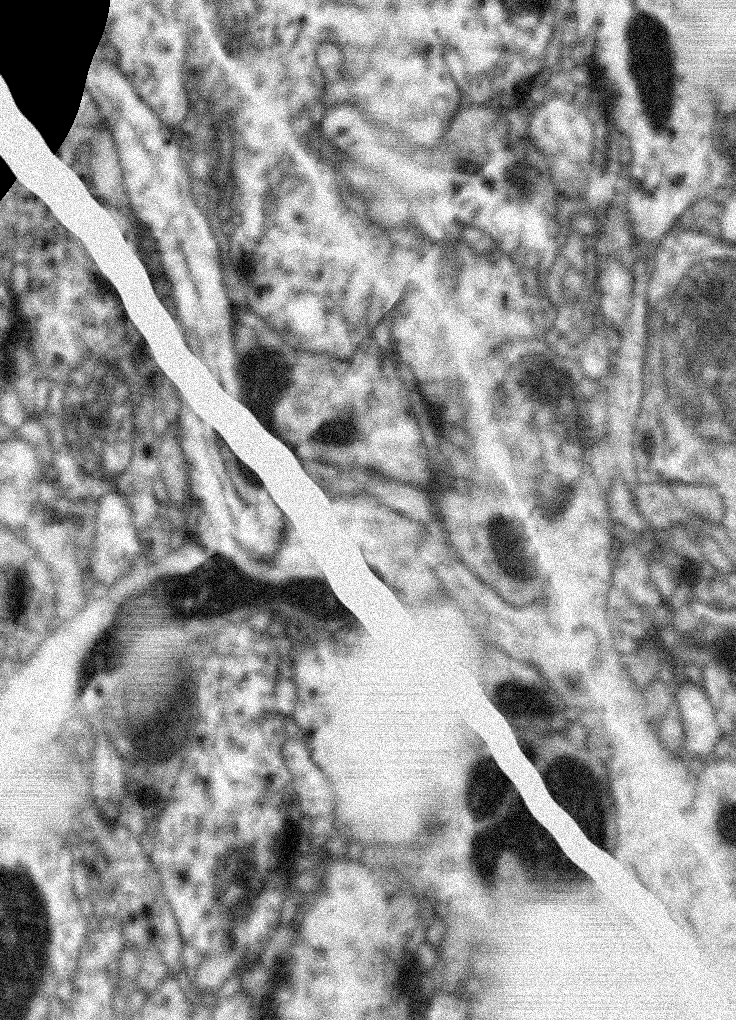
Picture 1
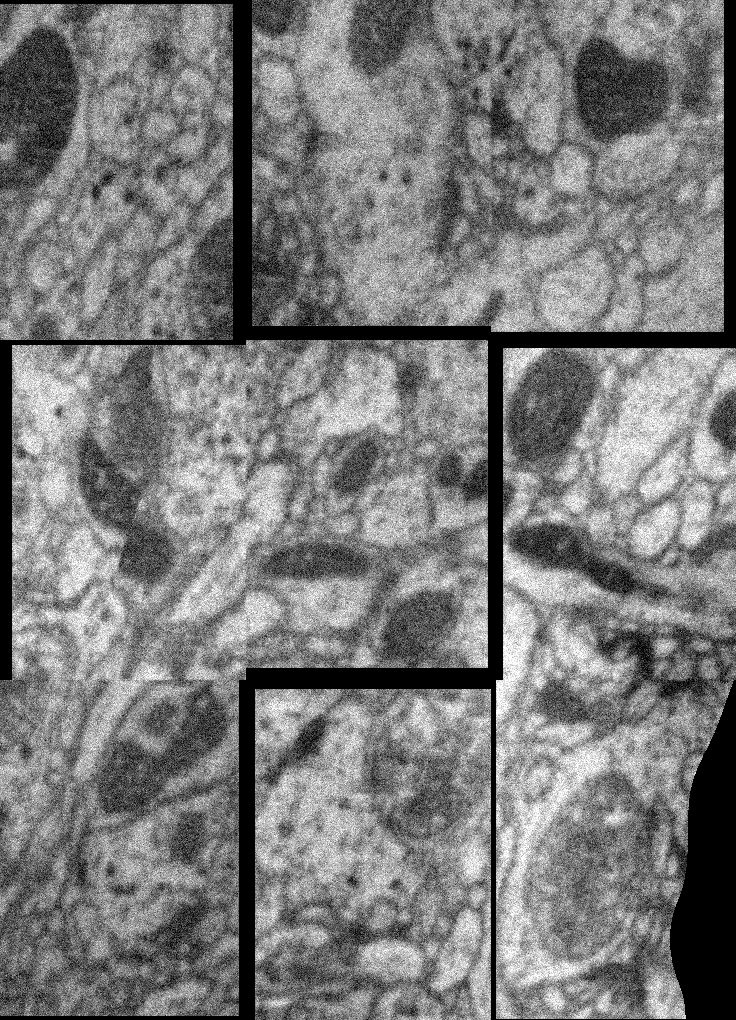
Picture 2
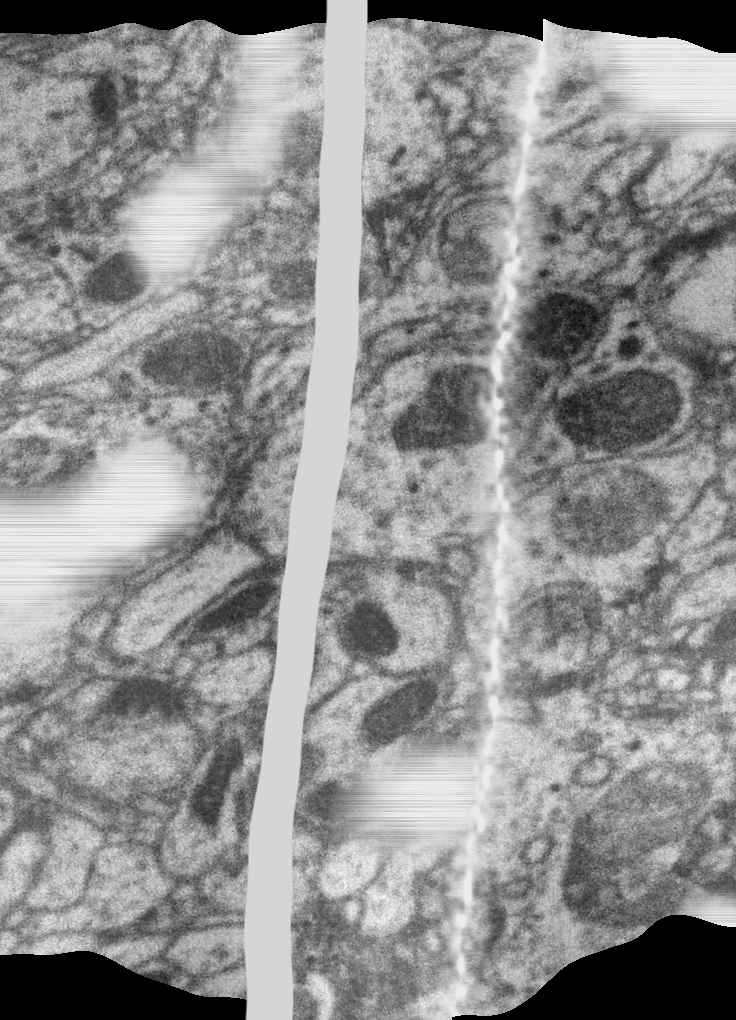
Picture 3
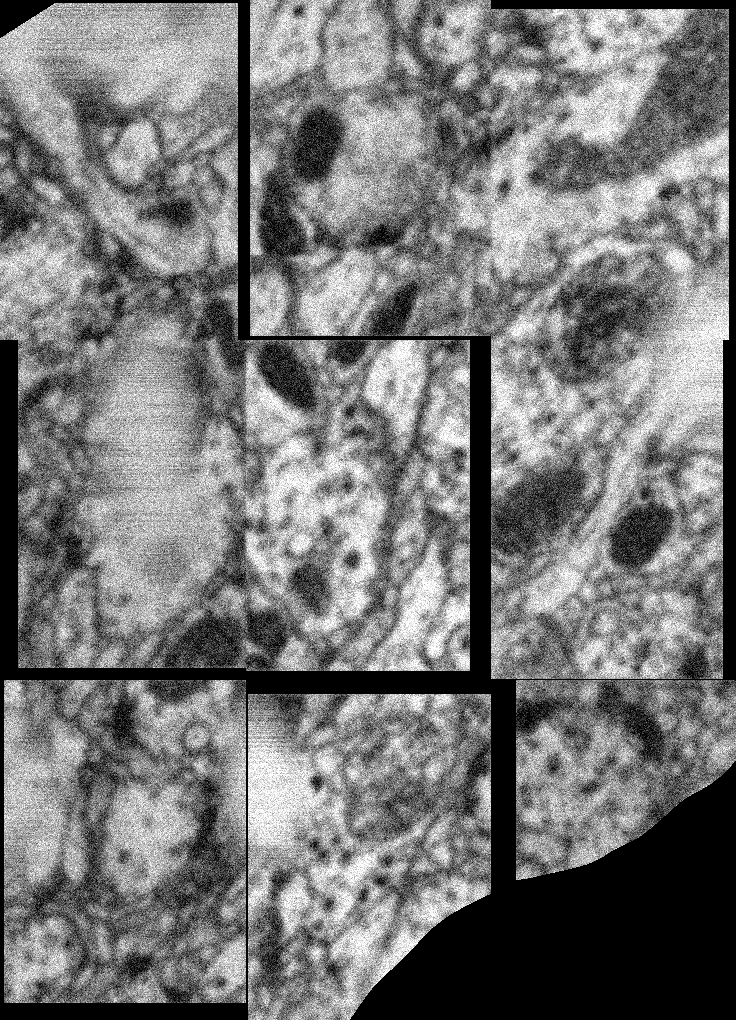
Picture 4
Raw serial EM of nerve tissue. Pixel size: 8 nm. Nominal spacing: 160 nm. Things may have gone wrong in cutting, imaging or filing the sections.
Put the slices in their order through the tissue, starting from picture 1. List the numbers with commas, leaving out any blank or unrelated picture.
1, 2, 4, 3

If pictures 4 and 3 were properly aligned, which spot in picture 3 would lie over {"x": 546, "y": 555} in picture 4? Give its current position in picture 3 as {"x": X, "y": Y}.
{"x": 200, "y": 317}

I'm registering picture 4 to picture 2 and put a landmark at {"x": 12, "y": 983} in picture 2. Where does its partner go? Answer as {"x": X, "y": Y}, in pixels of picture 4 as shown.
{"x": 166, "y": 889}

